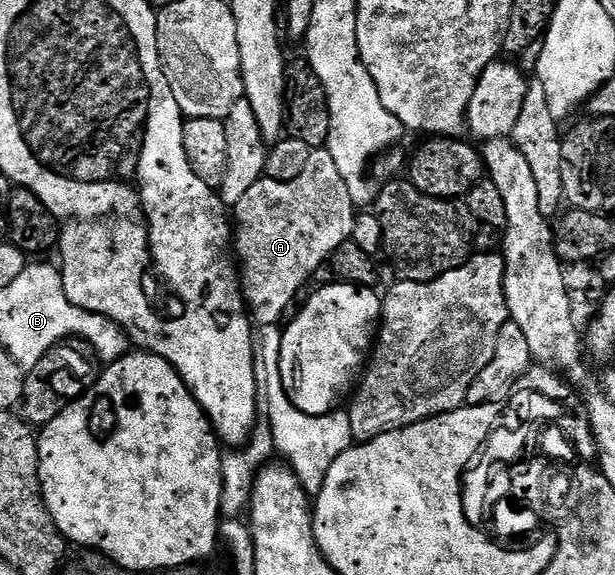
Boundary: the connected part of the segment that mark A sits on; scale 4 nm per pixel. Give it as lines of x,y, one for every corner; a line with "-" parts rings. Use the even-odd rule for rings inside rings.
326,146
311,149
305,170
301,170
293,182
267,180
250,188
245,206
236,207
233,212
233,252
237,257
239,282
247,301
247,311
256,325
280,323
283,311
294,302
303,283
314,277
321,262
325,262
337,246
351,240
356,215
357,205
349,198
349,186
345,186
345,178
341,178
333,163
333,154
329,154

